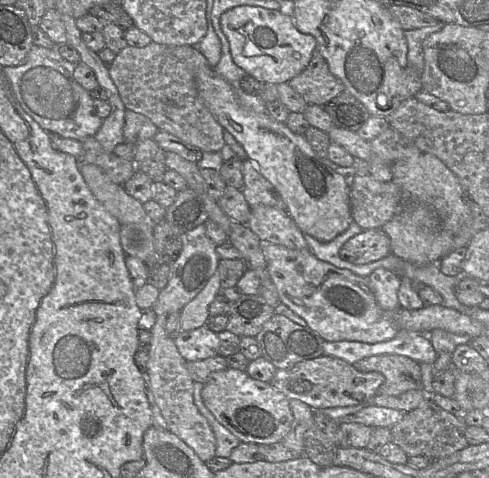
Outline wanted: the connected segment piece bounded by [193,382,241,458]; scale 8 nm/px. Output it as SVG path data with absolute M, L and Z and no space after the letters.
M194 382L194 403L197 406L199 412L206 418L214 432L216 438L215 455L217 457L229 458L232 450L237 447L241 443L241 441L236 436L234 436L227 428L220 424L216 420L214 415L205 406L201 397L203 386L204 384L200 382Z

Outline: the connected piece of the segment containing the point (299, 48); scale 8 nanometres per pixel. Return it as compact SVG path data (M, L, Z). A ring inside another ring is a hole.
M281 2L280 11L258 6L236 6L221 15L220 24L229 41L234 63L264 83L289 82L308 66L317 48L314 36L304 34L295 27L292 3L287 6Z

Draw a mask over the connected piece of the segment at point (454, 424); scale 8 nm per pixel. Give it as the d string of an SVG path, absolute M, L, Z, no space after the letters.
M424 399L416 408L404 413L402 419L390 427L391 441L407 456L426 456L438 460L468 445L465 438L466 424L460 415L451 414L430 399Z

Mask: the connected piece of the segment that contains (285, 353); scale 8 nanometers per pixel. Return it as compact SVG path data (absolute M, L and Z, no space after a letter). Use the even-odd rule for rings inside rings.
M274 313L255 336L261 357L277 369L323 355L323 338L308 326L301 326L282 314Z

